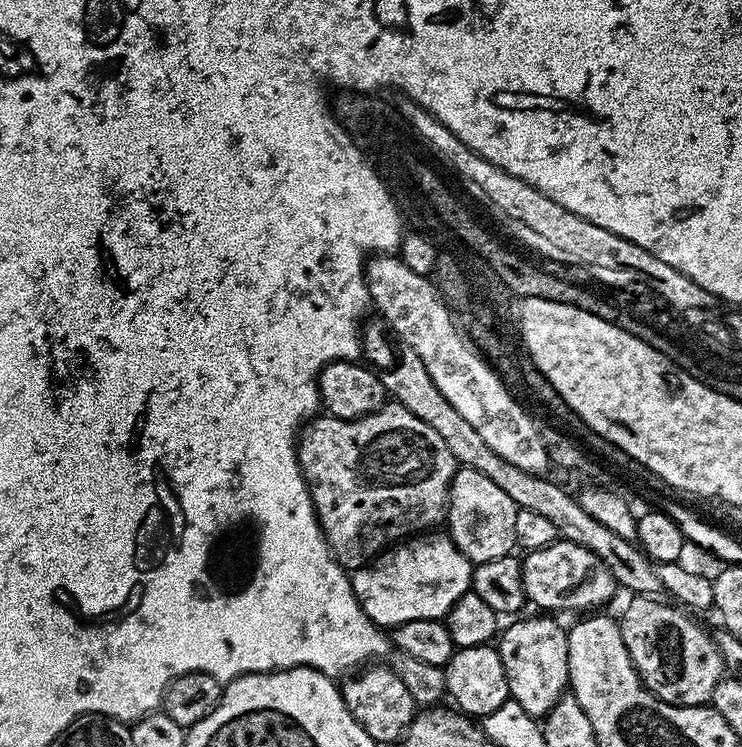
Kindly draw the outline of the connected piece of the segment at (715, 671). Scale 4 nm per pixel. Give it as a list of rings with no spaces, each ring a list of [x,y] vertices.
[[[646,595],[632,598],[624,617],[618,620],[626,650],[645,688],[661,704],[674,704],[677,708],[707,705],[715,688],[725,679],[723,659],[709,629],[699,628],[683,607],[667,602],[672,603],[664,598]]]

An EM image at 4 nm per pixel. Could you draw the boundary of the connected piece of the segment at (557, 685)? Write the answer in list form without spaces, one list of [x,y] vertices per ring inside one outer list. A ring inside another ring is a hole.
[[[548,614],[516,620],[498,636],[498,651],[508,679],[508,695],[515,707],[533,718],[543,718],[565,695],[568,682],[568,633]]]

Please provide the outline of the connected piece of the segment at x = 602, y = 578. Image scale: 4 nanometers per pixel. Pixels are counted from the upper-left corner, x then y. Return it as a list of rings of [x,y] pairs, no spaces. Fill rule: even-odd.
[[[556,539],[552,544],[528,552],[520,569],[527,603],[537,604],[537,609],[548,614],[572,612],[575,608],[600,610],[604,603],[618,592],[618,585],[610,570],[586,546],[578,546],[569,540]]]

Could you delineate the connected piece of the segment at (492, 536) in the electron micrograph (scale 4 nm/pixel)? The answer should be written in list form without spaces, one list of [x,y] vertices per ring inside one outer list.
[[[457,467],[452,477],[450,507],[446,512],[446,532],[460,548],[475,549],[475,543],[484,541],[483,548],[478,551],[479,561],[494,561],[515,549],[513,532],[517,510],[514,500],[494,482],[478,474],[478,470]]]

